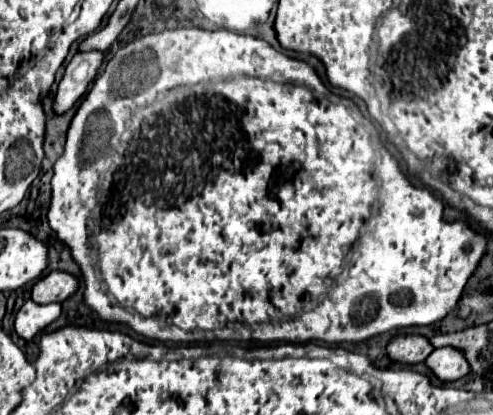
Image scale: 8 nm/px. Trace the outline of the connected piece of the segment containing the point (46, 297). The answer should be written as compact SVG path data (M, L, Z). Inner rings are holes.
M51 271L33 285L31 299L35 303L53 303L53 301L63 303L73 293L77 293L77 289L79 289L79 279L75 275L63 271Z

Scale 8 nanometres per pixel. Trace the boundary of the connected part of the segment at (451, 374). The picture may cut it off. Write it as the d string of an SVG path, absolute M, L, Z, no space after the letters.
M439 347L425 359L425 363L443 381L455 381L469 373L467 357L463 357L461 349Z

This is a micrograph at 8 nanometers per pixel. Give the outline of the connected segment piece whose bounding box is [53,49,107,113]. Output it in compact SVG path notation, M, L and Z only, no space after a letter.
M85 51L77 53L69 65L65 67L65 75L59 83L57 95L55 95L55 111L65 113L75 105L75 101L87 91L89 83L95 79L107 51Z

